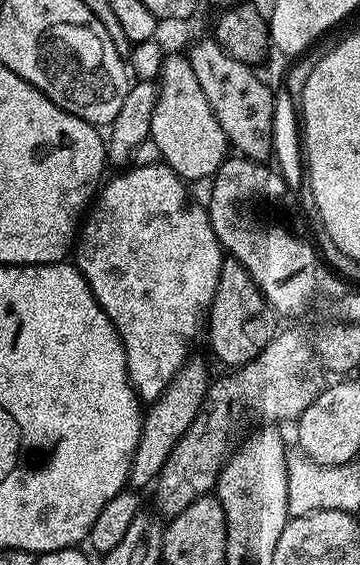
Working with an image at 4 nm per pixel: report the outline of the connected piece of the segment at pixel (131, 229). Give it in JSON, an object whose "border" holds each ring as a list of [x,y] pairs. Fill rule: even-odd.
{"border":[[[138,163],[133,167],[96,193],[75,240],[75,267],[81,271],[97,304],[121,336],[129,381],[138,397],[152,402],[161,397],[171,378],[175,378],[177,371],[190,359],[189,343],[200,328],[202,331],[203,313],[213,303],[217,292],[223,249],[209,225],[206,205],[196,204],[185,193],[186,181],[175,175],[168,164]]]}

